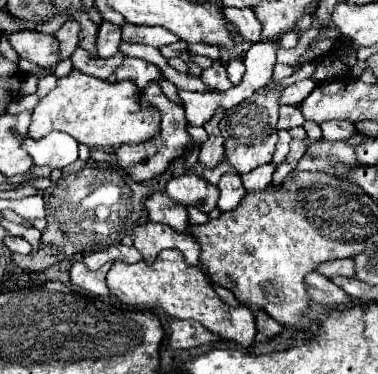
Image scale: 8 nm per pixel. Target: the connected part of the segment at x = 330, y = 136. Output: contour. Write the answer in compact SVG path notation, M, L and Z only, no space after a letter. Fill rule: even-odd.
M330 120L321 124L321 130L322 136L326 140L338 141L349 138L356 131L356 127L346 120Z

